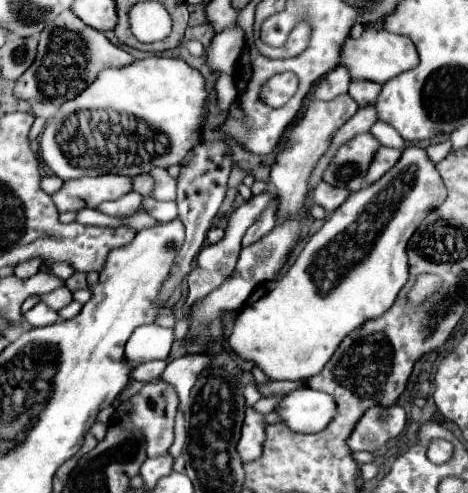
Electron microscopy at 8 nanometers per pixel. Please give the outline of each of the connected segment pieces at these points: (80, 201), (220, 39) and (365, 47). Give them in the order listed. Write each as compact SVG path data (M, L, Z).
M100 175L72 179L52 195L56 207L98 207L104 201L114 201L132 191L132 179L124 175Z
M228 27L212 39L212 45L207 49L207 63L210 63L214 73L216 71L234 73L242 49L244 49L244 31L240 27Z
M370 29L362 33L360 39L348 39L342 49L342 65L348 65L352 69L352 79L362 79L362 81L374 81L384 85L392 77L410 71L418 65L418 51L414 43L404 37L404 35L394 35L386 29Z

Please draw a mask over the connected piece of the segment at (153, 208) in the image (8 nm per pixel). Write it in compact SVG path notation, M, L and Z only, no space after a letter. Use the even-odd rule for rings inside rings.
M144 197L142 209L160 223L176 217L176 203L174 201L158 201L158 199L152 199L152 197Z

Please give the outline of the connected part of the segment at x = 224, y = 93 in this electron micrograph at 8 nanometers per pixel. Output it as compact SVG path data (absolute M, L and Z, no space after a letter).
M222 75L218 77L218 83L216 83L216 91L218 91L218 107L222 111L228 111L230 105L232 105L232 99L238 97L238 89L234 85L234 77L232 75Z

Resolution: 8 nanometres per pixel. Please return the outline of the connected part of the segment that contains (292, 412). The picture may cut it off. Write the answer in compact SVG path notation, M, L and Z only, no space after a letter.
M304 387L288 393L278 413L282 421L296 433L318 433L326 429L326 425L336 415L336 401L328 393Z

